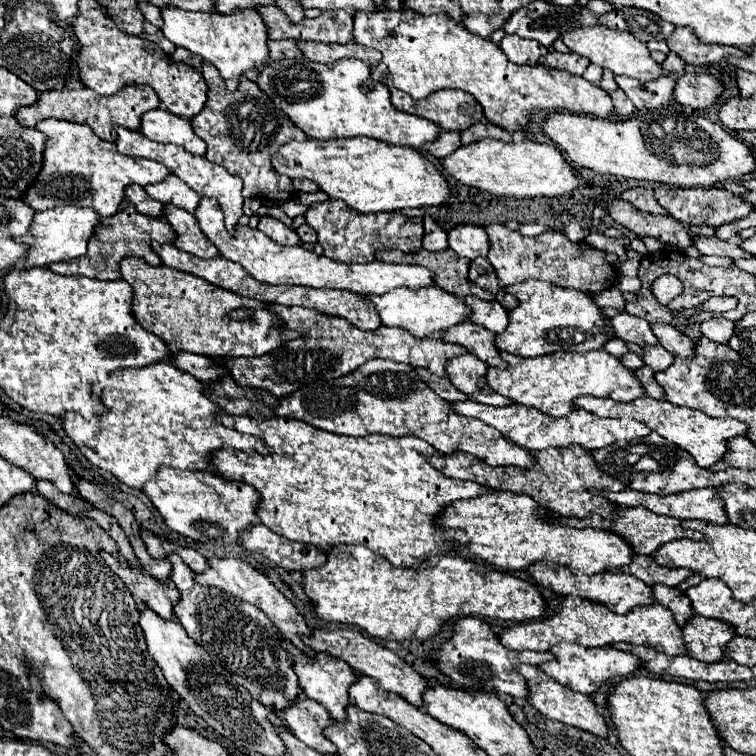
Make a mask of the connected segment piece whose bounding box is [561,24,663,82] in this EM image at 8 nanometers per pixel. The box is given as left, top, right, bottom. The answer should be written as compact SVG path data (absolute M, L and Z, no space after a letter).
M599 24L597 28L575 28L571 32L565 32L565 36L561 38L571 52L577 52L589 58L593 64L611 70L615 76L629 76L639 82L649 82L649 80L657 80L663 76L663 68L651 58L647 44L637 40L631 32L611 30Z

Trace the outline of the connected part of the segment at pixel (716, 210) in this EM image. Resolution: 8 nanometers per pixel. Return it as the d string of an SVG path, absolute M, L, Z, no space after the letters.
M657 188L655 198L667 210L669 216L673 216L683 224L693 224L693 226L719 228L723 224L743 220L755 210L753 204L723 188Z

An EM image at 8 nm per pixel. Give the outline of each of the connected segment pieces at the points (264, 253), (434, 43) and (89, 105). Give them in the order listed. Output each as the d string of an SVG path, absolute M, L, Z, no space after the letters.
M203 198L201 208L197 208L195 218L205 232L205 236L219 248L221 256L241 264L255 280L271 284L271 286L309 286L309 288L345 288L359 294L387 294L395 288L427 288L435 286L435 276L429 268L423 266L403 266L403 264L385 264L385 262L371 262L371 264L355 264L355 262L339 262L327 256L319 256L315 252L305 250L303 246L281 246L269 240L263 232L253 230L249 226L237 226L235 234L231 236L223 224L223 212L217 208L215 200Z
M359 12L355 14L355 42L377 48L383 54L381 64L373 68L373 78L407 92L413 100L423 100L443 88L469 92L483 106L485 118L507 130L525 130L535 112L571 112L599 118L615 116L611 96L597 84L581 76L557 72L545 66L517 66L507 60L501 46L469 32L445 14L421 16L415 12Z
M125 86L121 92L113 96L99 96L89 88L83 90L53 90L53 92L43 92L39 94L39 102L29 108L19 108L17 120L21 126L35 128L41 120L47 118L57 118L57 120L69 120L69 122L79 122L91 126L93 132L97 132L99 138L115 142L115 126L125 126L129 130L141 130L141 116L149 110L159 108L161 100L157 92L151 86Z

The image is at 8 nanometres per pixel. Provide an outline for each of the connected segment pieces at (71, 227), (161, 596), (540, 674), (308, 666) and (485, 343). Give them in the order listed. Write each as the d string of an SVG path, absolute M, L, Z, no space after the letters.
M57 206L43 212L37 212L33 218L33 224L29 228L27 244L27 264L29 266L49 266L53 262L69 262L79 256L85 256L87 242L95 234L95 228L101 226L101 218L93 208L81 208L81 206Z
M101 552L101 556L109 564L109 568L131 590L131 594L133 594L137 604L145 602L161 618L165 618L165 620L173 618L173 604L177 602L177 588L173 584L171 586L163 586L153 576L145 574L143 570L131 568L127 562L121 562L119 558L111 556L109 552Z
M519 664L517 670L529 680L529 702L531 702L541 714L545 714L545 716L551 718L551 720L559 720L559 722L563 722L563 724L567 724L567 726L575 726L575 728L587 730L587 732L597 734L597 736L609 736L609 734L611 734L611 728L609 728L607 720L601 716L601 712L597 710L597 704L595 704L587 694L575 692L575 690L571 690L569 686L559 684L557 680L553 680L551 676L547 676L539 666Z
M305 652L301 656L293 656L293 670L295 670L297 678L299 678L301 690L311 700L317 700L319 704L323 704L329 710L331 718L335 718L335 720L347 720L347 716L345 716L345 706L349 704L347 690L355 682L355 674L349 668L349 664L345 664L343 660L333 658L329 652L317 652L313 658L307 656Z
M469 322L469 324L457 324L457 328L451 328L449 332L445 332L443 340L465 346L471 354L475 354L479 360L487 362L489 366L505 368L507 362L499 354L495 336L497 336L495 332L489 332L487 328Z

